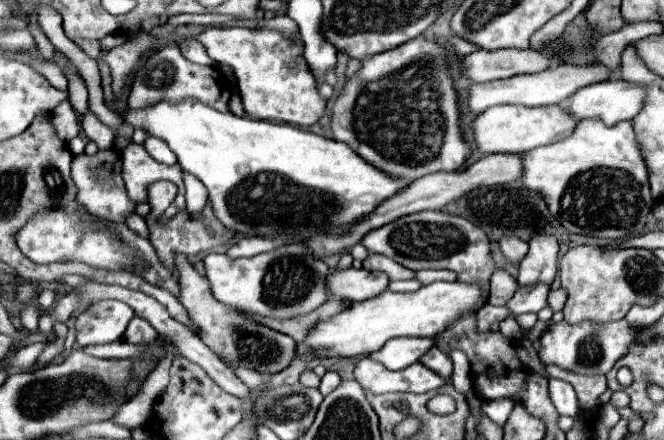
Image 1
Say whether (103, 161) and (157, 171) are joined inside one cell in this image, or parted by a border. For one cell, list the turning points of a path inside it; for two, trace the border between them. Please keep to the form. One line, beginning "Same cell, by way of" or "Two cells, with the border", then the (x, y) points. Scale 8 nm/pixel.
Two cells, with the border (121, 153), (121, 175), (123, 178), (123, 182), (125, 184), (129, 198), (137, 204)

